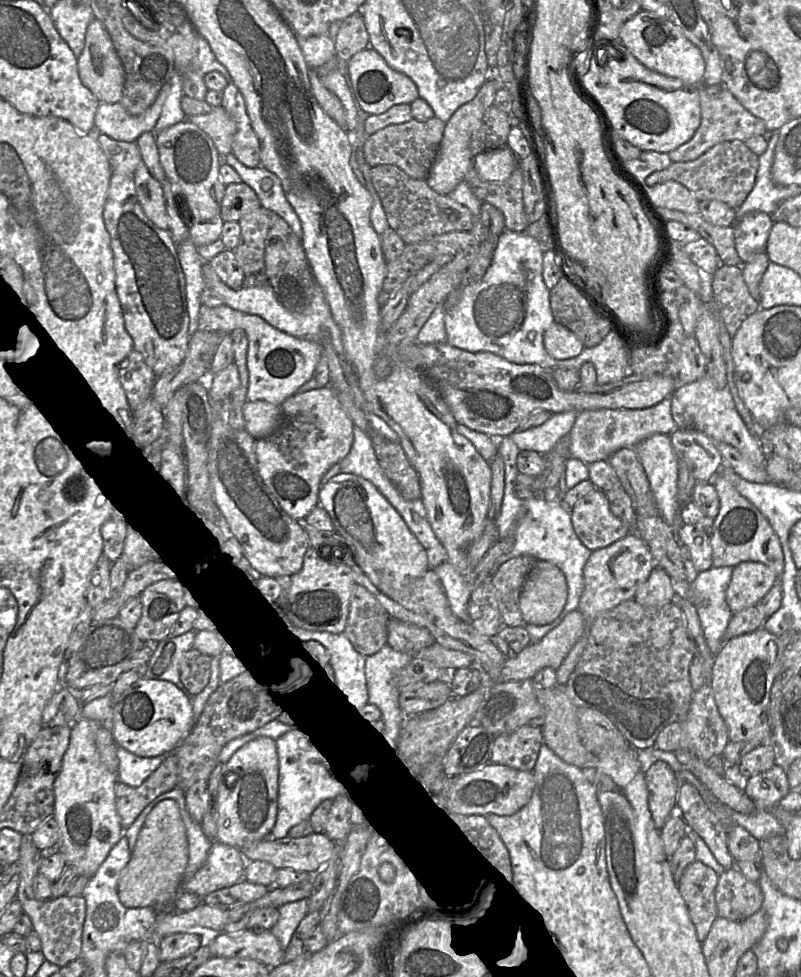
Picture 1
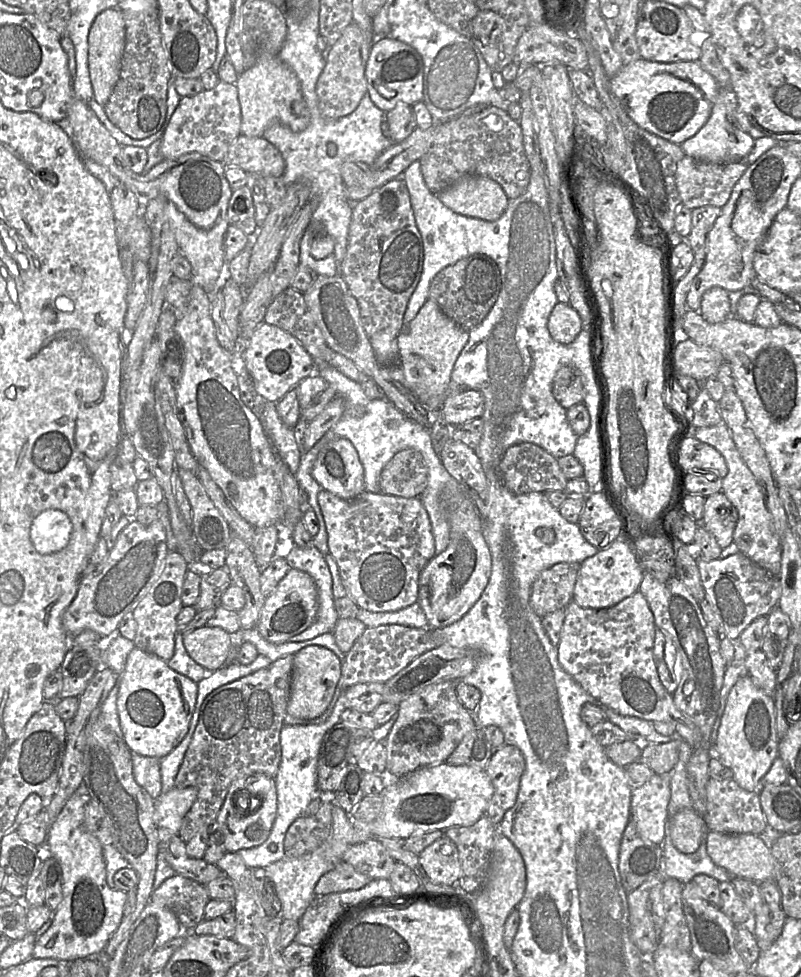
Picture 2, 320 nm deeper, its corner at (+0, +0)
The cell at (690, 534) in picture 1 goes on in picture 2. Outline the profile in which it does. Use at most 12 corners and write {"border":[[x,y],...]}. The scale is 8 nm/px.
{"border":[[724,493],[706,498],[703,525],[721,549],[733,542],[738,512]]}

